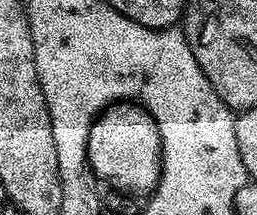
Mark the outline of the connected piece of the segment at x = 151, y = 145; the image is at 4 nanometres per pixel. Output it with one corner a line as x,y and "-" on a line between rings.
132,101
113,103
92,122
88,134
88,165
97,180
105,179
120,191
156,190
160,182
160,134
152,114

